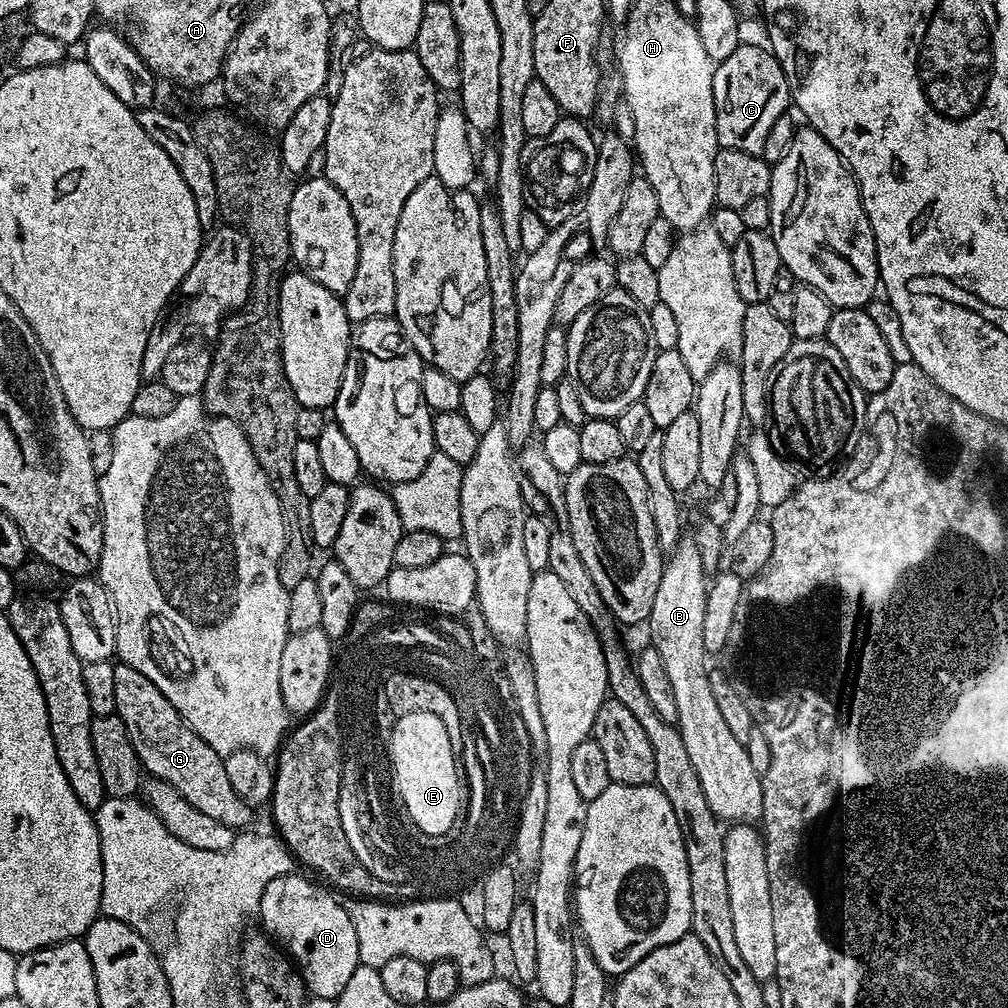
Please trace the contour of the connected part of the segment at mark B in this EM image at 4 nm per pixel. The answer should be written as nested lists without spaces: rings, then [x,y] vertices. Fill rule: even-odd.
[[[684,538],[676,545],[667,557],[662,582],[658,582],[658,594],[654,594],[654,606],[646,621],[646,628],[652,631],[651,647],[662,654],[662,662],[666,662],[666,675],[670,677],[670,686],[674,686],[674,703],[678,705],[676,724],[682,734],[682,742],[686,742],[686,751],[690,753],[690,762],[694,762],[694,770],[698,770],[698,778],[702,782],[702,794],[706,794],[706,802],[710,802],[710,810],[724,822],[756,822],[764,815],[762,810],[762,794],[764,786],[761,773],[750,766],[748,750],[743,739],[732,733],[728,720],[724,717],[721,703],[717,700],[710,686],[709,665],[704,665],[706,653],[702,646],[702,618],[706,615],[706,594],[709,577],[702,566],[700,545],[695,539]]]

